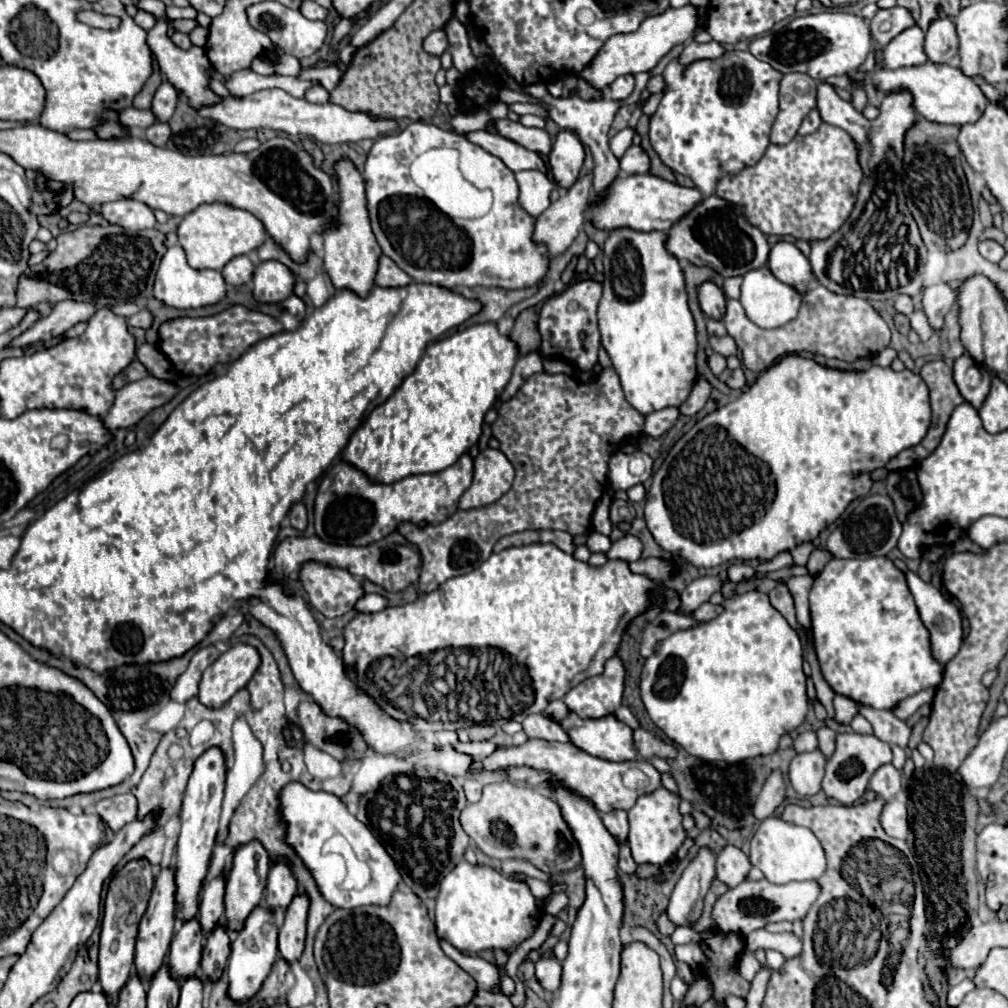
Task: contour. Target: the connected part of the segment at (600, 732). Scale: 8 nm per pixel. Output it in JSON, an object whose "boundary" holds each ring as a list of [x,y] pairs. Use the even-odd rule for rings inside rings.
{"boundary":[[[571,712],[559,724],[565,728],[571,742],[591,756],[613,762],[639,760],[639,752],[633,746],[633,730],[619,722],[615,716],[583,720]]]}

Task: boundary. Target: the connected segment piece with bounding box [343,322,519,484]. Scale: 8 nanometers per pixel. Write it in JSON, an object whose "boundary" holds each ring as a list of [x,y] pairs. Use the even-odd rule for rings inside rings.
{"boundary":[[[493,322],[475,324],[447,338],[435,340],[425,350],[417,368],[401,382],[387,402],[373,408],[367,420],[353,432],[343,452],[343,460],[383,484],[397,482],[411,474],[441,472],[449,468],[479,440],[485,412],[497,402],[499,392],[503,392],[509,384],[517,358],[517,344],[507,334],[501,334]]]}

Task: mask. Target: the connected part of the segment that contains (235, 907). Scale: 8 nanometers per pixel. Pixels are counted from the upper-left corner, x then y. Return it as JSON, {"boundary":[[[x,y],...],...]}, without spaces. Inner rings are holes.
{"boundary":[[[251,840],[251,844],[241,844],[237,848],[237,852],[233,856],[233,866],[231,866],[231,872],[227,878],[227,890],[225,890],[225,922],[227,922],[229,930],[241,930],[249,912],[257,904],[261,904],[269,864],[271,864],[269,854],[263,848],[263,844],[259,844],[257,840]]]}

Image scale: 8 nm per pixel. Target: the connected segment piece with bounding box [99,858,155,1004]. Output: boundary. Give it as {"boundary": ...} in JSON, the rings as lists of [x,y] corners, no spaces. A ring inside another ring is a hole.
{"boundary":[[[131,860],[127,862],[109,882],[107,898],[105,898],[105,914],[101,922],[101,944],[99,944],[99,982],[103,986],[103,992],[111,998],[111,1002],[117,1002],[117,994],[123,988],[123,984],[131,976],[133,966],[133,954],[135,954],[135,938],[137,938],[137,926],[147,910],[147,902],[153,890],[153,870],[149,860]]]}

